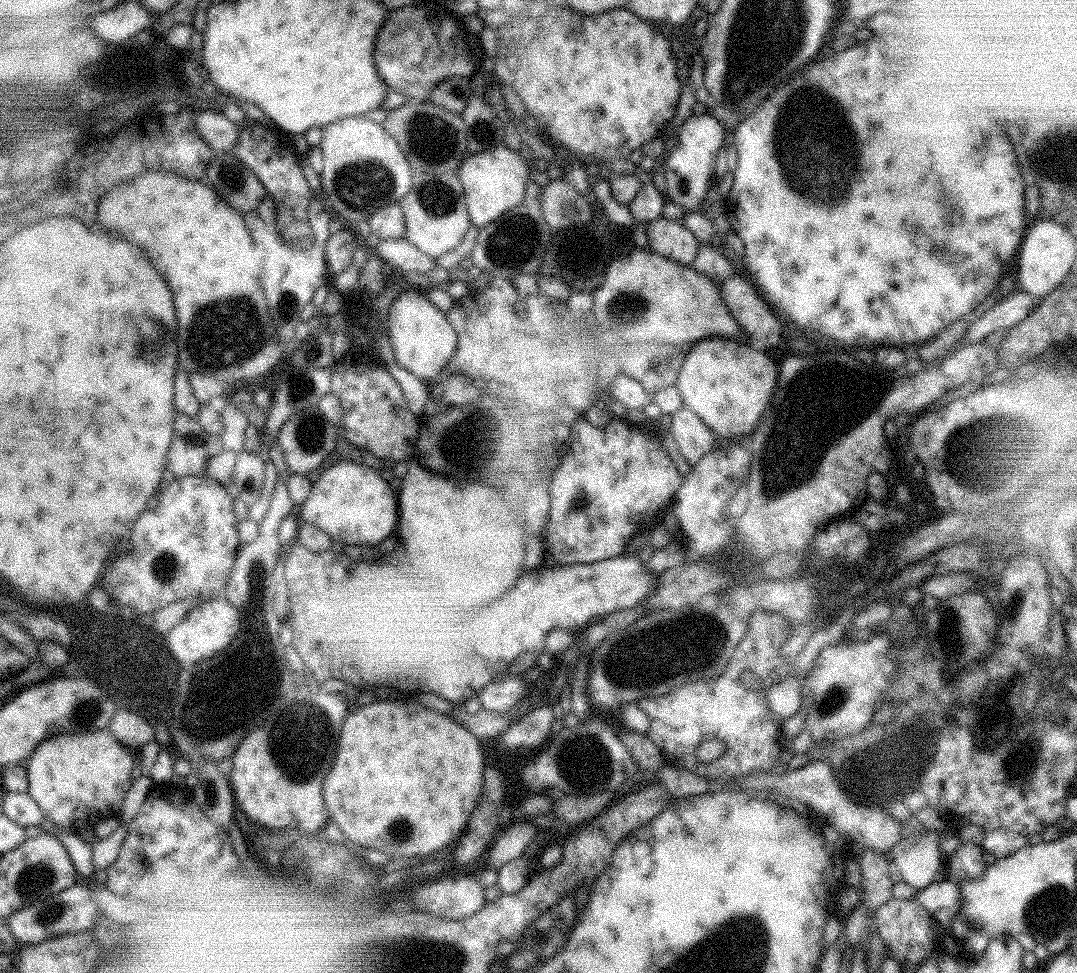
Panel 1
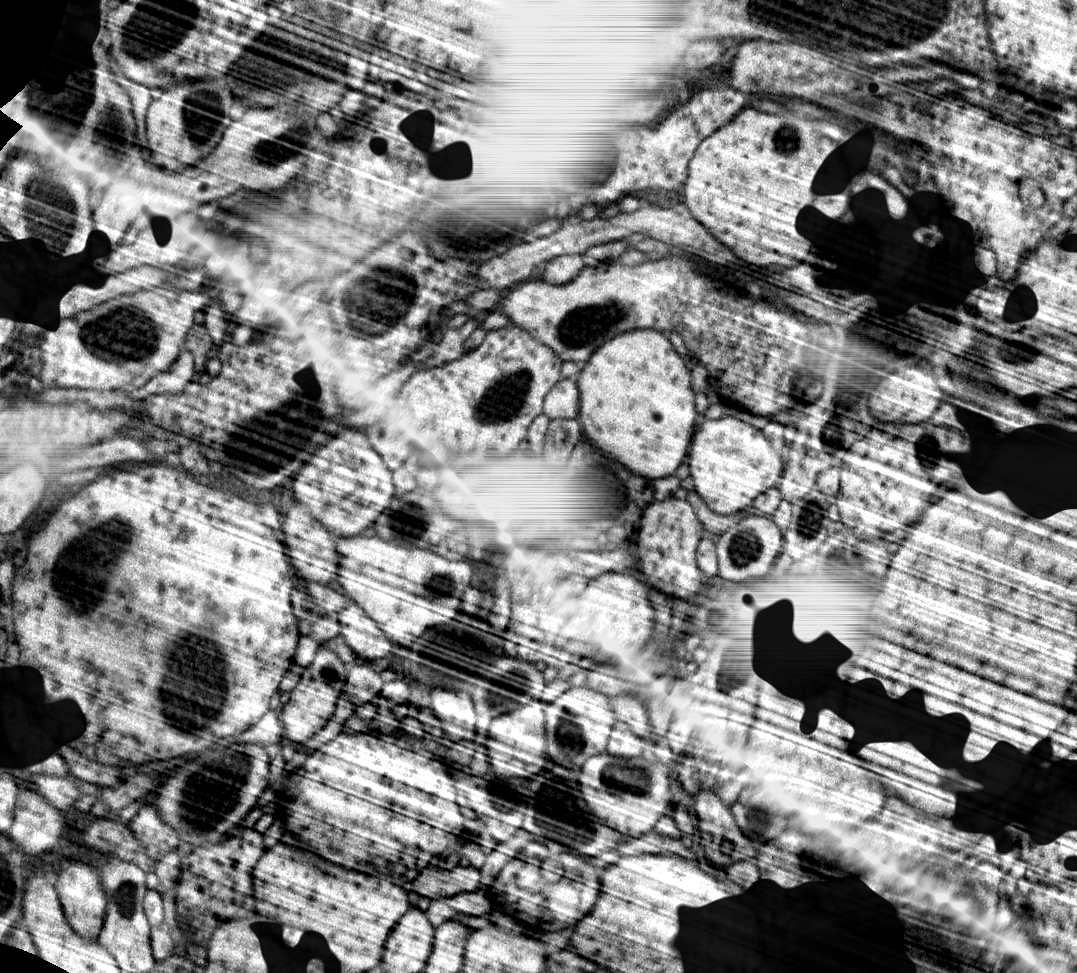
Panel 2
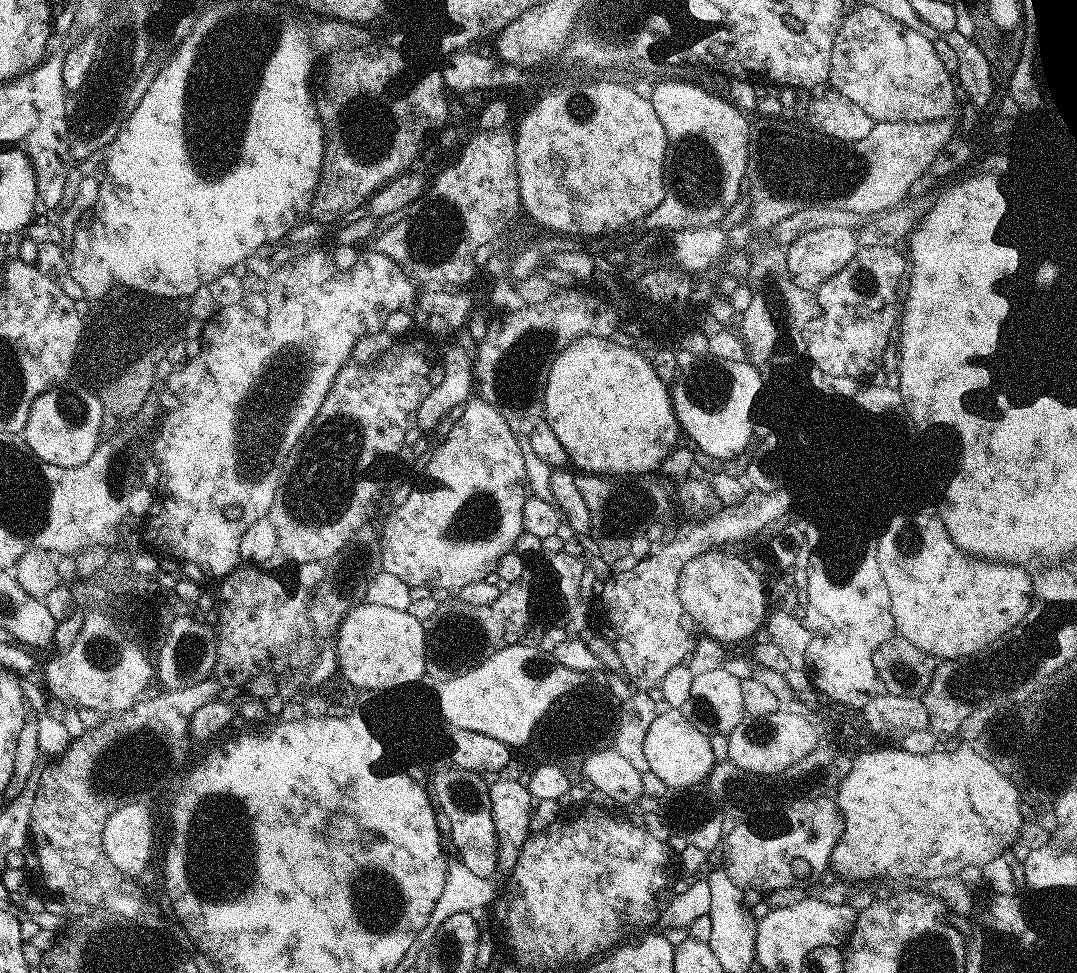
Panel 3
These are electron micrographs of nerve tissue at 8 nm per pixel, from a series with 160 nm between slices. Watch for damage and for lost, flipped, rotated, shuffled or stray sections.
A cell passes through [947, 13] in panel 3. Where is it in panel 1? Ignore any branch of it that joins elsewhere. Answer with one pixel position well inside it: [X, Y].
[20, 807]

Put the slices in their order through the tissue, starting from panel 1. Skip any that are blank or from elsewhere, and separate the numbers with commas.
1, 2, 3

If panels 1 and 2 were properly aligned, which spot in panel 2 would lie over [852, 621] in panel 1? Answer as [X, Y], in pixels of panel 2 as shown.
[287, 200]

